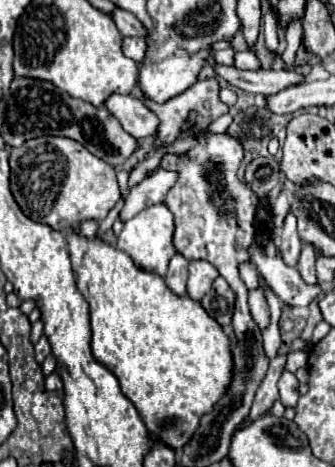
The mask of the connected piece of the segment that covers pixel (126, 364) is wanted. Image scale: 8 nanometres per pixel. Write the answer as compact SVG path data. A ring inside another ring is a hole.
M69 229L65 239L77 275L77 287L91 307L93 357L119 379L121 391L137 407L147 431L169 447L181 449L195 435L201 415L213 409L231 383L233 357L229 337L205 313L199 301L193 301L189 295L175 295L163 277L137 269L127 253L111 247L101 237L83 237Z

